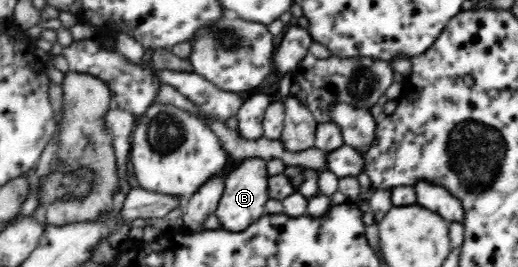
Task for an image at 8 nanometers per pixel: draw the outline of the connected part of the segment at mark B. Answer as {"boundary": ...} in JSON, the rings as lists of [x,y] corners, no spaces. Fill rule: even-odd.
{"boundary":[[[245,158],[236,168],[227,173],[224,178],[226,187],[222,191],[222,197],[214,213],[221,229],[239,232],[265,215],[266,201],[269,200],[268,179],[266,160],[262,158]]]}

